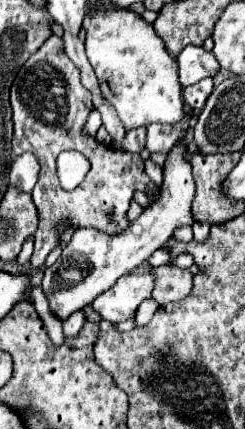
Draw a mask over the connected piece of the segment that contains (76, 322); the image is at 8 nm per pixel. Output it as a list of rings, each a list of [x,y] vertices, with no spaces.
[[[83,310],[75,312],[73,316],[69,316],[69,320],[63,324],[63,332],[65,336],[77,336],[77,332],[81,330],[81,326],[87,322],[87,316]]]

